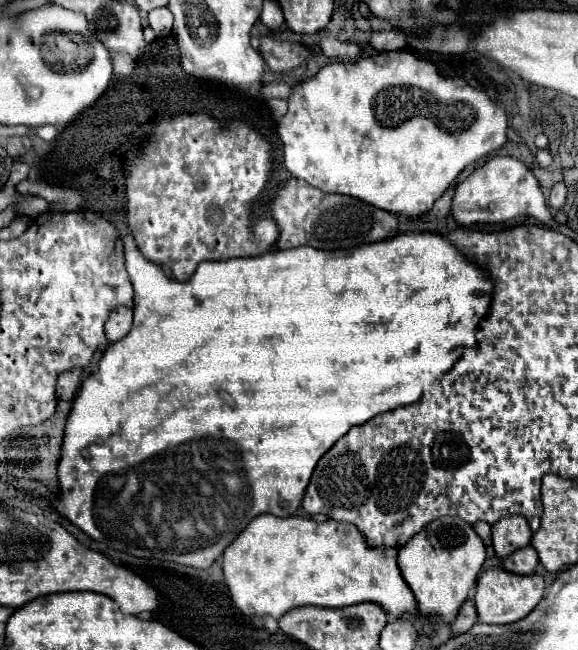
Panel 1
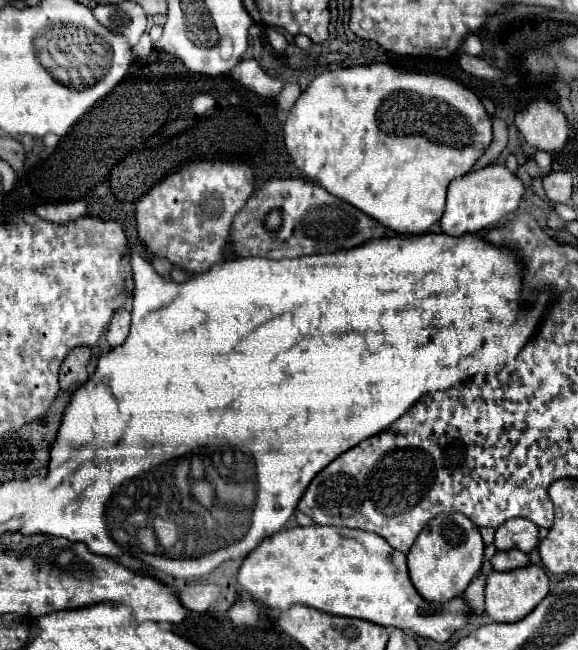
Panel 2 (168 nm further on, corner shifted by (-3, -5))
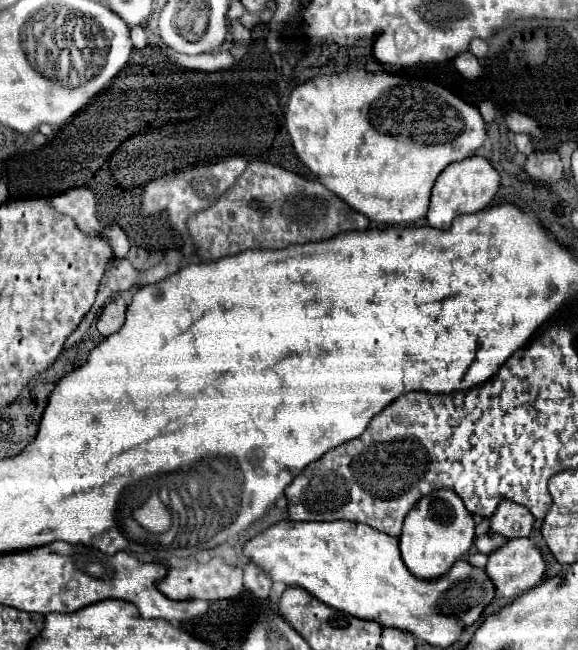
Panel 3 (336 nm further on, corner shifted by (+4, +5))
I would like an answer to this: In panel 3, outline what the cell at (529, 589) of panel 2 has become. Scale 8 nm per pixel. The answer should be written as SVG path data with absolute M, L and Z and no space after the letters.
M516 538L516 540L508 540L504 548L498 548L496 552L492 552L488 556L488 564L486 564L486 574L492 580L494 588L496 588L496 598L502 600L514 600L520 594L524 594L526 590L538 586L542 582L544 576L544 560L540 550L534 546L534 542L530 538Z

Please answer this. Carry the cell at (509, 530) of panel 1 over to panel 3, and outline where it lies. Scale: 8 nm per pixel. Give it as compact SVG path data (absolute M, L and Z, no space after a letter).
M502 502L490 518L490 532L502 534L508 540L526 538L532 530L534 516L532 512L516 502Z

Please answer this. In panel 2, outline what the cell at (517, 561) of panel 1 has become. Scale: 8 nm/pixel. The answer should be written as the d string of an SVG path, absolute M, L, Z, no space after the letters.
M509 550L509 552L495 552L495 556L491 558L491 566L493 570L499 572L507 572L507 570L515 570L515 568L523 568L529 564L529 556L523 554L521 550Z

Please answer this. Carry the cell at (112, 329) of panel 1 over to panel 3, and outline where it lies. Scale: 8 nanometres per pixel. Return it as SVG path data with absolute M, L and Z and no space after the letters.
M114 298L106 304L104 312L98 318L98 332L102 336L110 336L114 332L118 332L124 326L124 314L126 314L126 302L124 298Z

